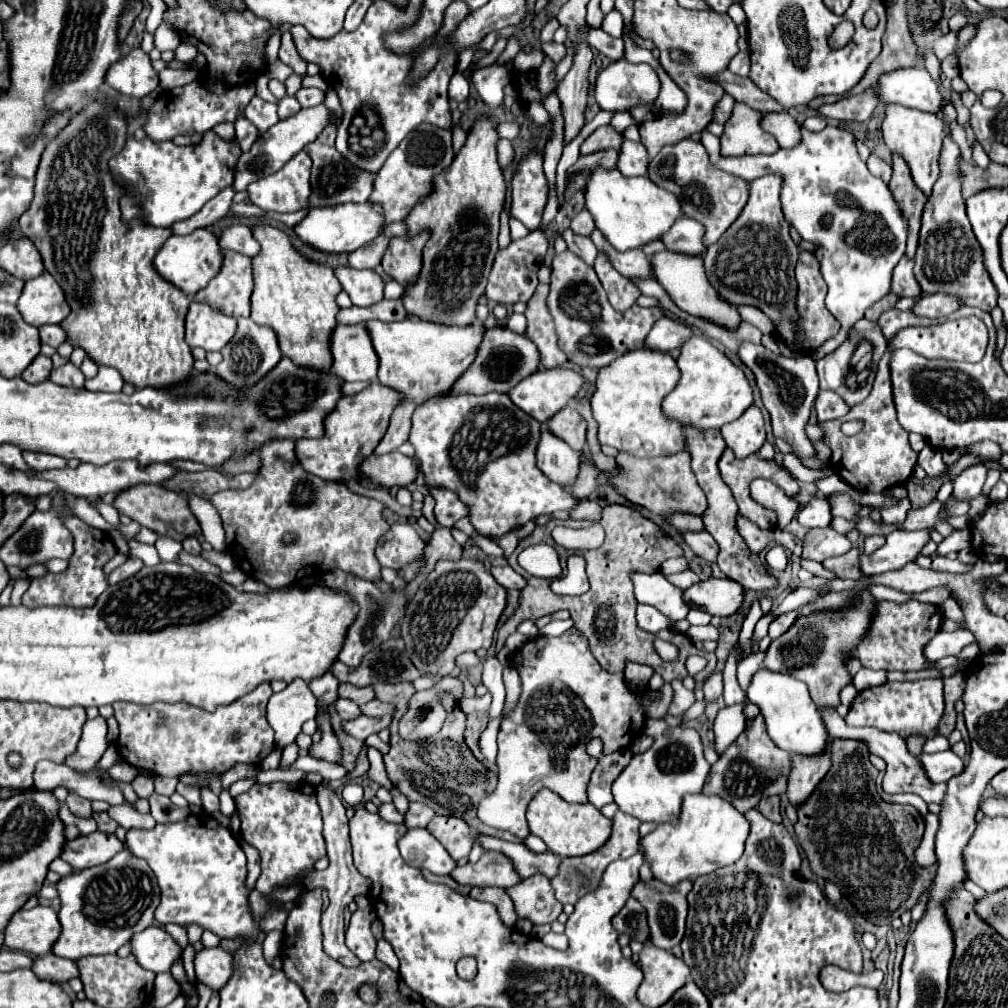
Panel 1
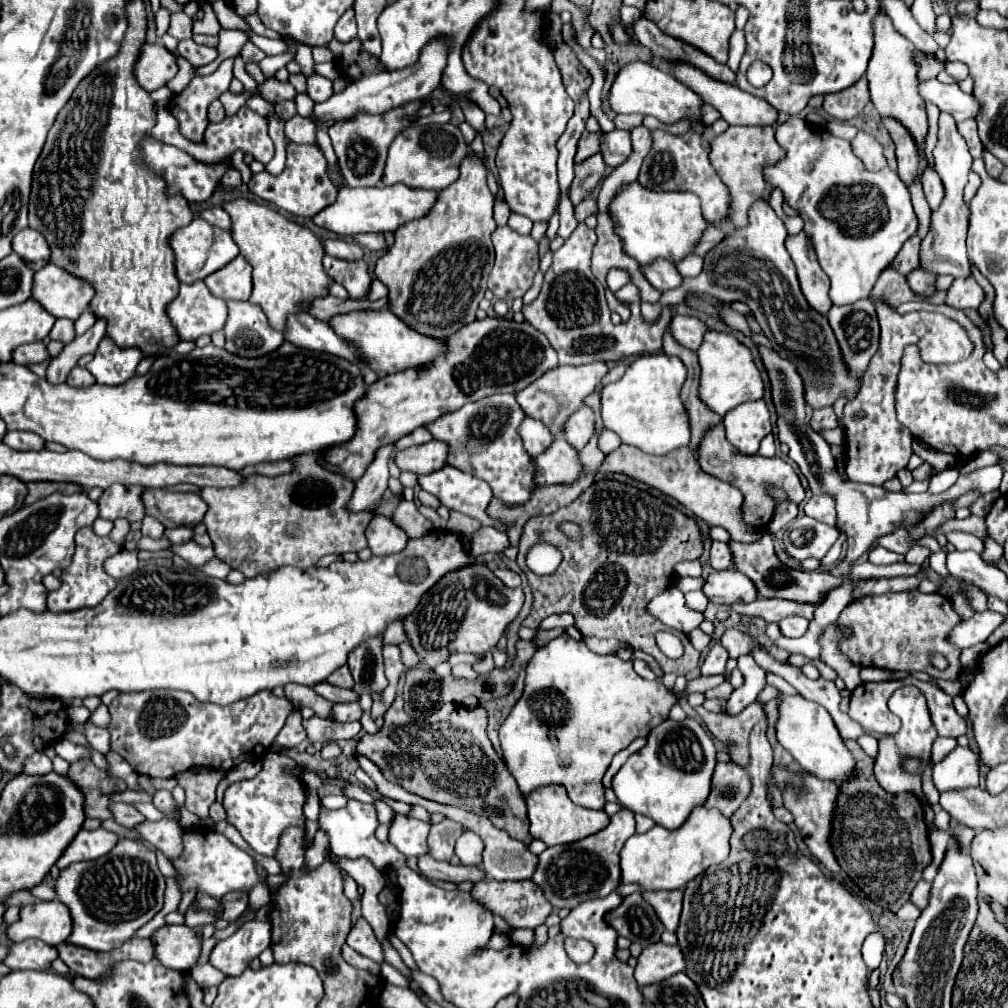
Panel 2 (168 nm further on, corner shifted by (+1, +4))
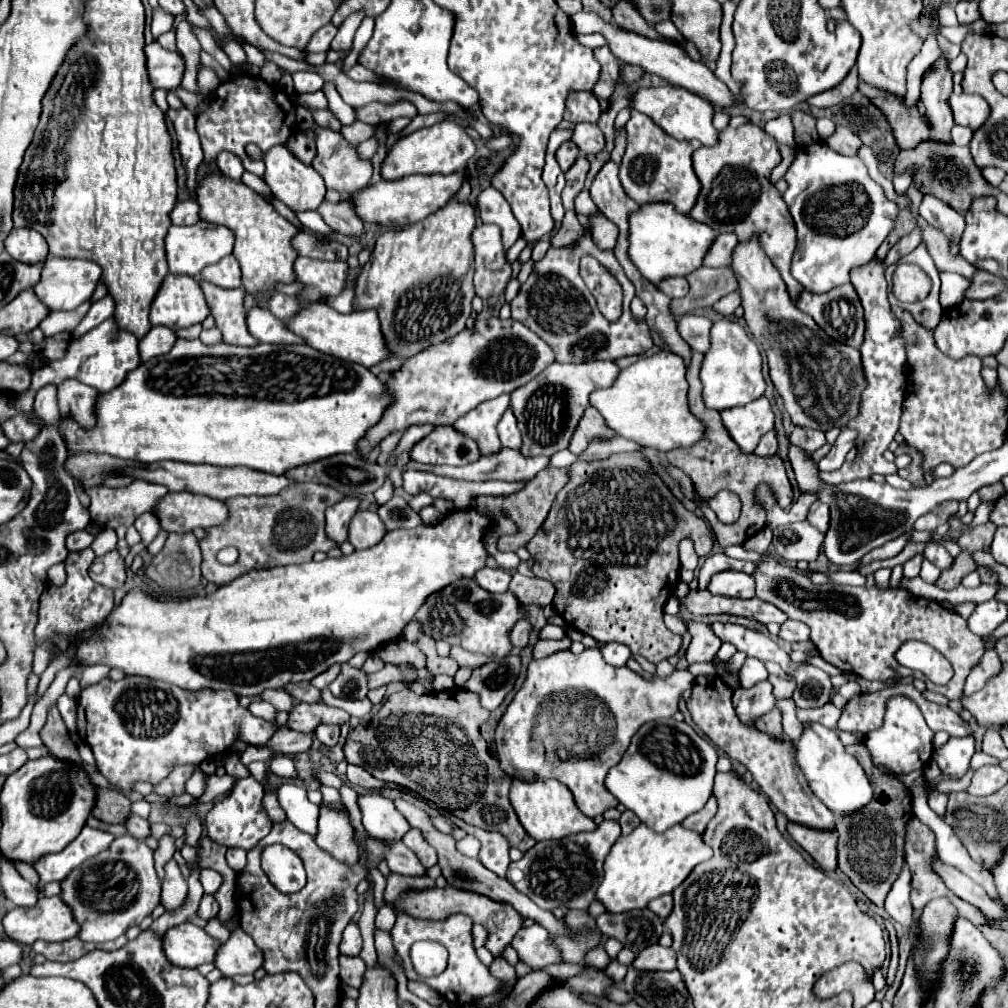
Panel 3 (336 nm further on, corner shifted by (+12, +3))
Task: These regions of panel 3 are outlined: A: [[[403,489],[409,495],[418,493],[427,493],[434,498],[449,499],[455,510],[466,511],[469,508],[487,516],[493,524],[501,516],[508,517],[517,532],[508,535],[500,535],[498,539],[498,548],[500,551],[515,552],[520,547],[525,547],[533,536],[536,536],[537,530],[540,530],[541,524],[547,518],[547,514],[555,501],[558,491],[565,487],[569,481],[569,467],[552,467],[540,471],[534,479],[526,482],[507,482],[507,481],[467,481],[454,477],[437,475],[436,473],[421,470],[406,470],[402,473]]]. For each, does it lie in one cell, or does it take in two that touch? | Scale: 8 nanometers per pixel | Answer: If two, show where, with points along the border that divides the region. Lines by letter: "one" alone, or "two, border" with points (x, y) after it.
A: two, border (524, 482), (515, 492), (478, 496), (471, 503), (472, 507)

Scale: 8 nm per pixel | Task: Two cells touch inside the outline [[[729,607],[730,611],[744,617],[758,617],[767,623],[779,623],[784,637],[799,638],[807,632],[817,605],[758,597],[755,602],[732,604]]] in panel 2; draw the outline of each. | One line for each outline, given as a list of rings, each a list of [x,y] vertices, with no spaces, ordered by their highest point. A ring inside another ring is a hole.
[[[758,597],[755,602],[732,604],[729,607],[730,611],[744,617],[758,617],[764,619],[767,623],[779,623],[784,618],[796,616],[804,617],[805,620],[810,621],[815,614],[817,605],[804,605],[801,602],[781,598]]]
[[[796,616],[784,618],[783,621],[779,622],[781,634],[787,638],[799,638],[804,635],[809,628],[809,621],[805,620],[804,617]]]

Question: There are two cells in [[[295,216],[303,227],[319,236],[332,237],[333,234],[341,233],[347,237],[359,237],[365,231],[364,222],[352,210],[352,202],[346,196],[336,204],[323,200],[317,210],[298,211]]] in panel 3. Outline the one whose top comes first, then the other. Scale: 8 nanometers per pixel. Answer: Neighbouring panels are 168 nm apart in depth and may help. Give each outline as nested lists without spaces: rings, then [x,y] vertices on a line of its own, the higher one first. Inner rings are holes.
[[[343,196],[342,201],[336,204],[323,200],[316,210],[323,217],[323,221],[336,233],[347,237],[359,237],[364,234],[364,222],[359,220],[349,198]]]
[[[308,209],[302,212],[298,211],[295,212],[295,216],[303,225],[303,227],[311,230],[312,232],[315,232],[316,235],[332,237],[335,232],[329,228],[329,225],[323,221],[323,217],[316,210]]]

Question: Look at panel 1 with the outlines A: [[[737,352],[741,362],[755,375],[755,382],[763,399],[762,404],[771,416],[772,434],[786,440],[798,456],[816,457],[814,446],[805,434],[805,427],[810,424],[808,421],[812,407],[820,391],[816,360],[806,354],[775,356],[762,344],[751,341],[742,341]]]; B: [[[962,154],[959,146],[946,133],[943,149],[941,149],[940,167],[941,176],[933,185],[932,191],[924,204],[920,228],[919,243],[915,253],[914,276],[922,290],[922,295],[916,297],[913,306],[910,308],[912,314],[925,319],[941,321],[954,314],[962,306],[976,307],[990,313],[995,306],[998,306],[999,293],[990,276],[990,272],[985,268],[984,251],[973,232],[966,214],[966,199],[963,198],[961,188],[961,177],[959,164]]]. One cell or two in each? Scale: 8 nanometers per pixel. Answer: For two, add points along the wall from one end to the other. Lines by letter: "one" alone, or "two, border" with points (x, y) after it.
A: one
B: two, border (922, 295), (937, 292), (946, 293), (949, 296), (954, 296), (962, 305)

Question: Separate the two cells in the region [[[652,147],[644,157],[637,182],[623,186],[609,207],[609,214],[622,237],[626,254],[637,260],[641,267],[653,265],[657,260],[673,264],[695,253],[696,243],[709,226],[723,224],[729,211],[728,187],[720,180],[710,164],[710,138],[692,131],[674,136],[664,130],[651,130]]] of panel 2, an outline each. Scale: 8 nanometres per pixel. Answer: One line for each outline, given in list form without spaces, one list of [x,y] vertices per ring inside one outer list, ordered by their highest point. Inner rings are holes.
[[[651,130],[652,147],[644,157],[637,181],[645,189],[655,192],[687,191],[701,201],[704,219],[713,225],[723,224],[729,211],[728,187],[720,180],[710,164],[710,138],[692,131],[674,136],[664,130]]]
[[[637,182],[623,186],[609,207],[609,214],[622,237],[626,254],[637,260],[641,267],[653,265],[657,260],[673,264],[695,253],[696,243],[713,223],[704,219],[701,201],[687,191],[655,192]]]

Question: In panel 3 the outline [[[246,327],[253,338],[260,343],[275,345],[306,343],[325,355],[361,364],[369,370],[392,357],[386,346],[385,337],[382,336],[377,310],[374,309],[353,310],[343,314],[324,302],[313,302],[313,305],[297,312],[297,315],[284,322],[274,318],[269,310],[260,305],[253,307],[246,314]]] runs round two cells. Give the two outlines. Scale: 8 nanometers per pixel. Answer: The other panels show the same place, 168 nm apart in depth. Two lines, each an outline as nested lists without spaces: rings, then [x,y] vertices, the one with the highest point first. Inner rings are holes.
[[[313,302],[313,305],[297,312],[297,315],[286,320],[286,327],[302,338],[303,343],[314,350],[333,355],[336,359],[344,359],[350,363],[361,364],[369,370],[387,359],[391,359],[385,337],[382,336],[381,322],[377,310],[353,310],[350,313],[342,312],[329,307],[324,302]]]
[[[263,305],[253,307],[246,314],[246,327],[254,339],[267,344],[302,344],[302,338],[286,327],[286,322],[274,318]]]

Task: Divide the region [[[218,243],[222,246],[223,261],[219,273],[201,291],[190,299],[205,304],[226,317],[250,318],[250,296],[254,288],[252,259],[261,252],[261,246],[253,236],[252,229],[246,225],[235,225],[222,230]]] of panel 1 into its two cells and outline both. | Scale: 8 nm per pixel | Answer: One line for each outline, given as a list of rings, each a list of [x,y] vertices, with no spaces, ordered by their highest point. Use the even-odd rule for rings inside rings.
[[[235,225],[222,230],[218,239],[220,246],[230,248],[253,259],[261,252],[261,246],[246,225]]]
[[[222,247],[223,261],[219,273],[201,291],[196,292],[190,299],[193,302],[205,304],[226,317],[250,318],[250,296],[254,288],[252,259],[233,249]]]

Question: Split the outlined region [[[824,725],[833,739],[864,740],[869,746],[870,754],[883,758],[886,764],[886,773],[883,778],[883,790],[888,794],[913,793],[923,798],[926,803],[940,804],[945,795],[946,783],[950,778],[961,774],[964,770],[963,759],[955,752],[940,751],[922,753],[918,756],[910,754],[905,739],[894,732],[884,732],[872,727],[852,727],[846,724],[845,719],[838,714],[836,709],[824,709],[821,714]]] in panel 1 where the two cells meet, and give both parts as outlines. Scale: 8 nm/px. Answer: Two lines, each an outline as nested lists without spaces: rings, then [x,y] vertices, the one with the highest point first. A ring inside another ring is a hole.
[[[824,709],[821,714],[824,725],[833,739],[854,739],[864,740],[869,746],[870,754],[883,758],[886,764],[886,773],[883,778],[883,790],[888,794],[913,793],[923,798],[926,803],[940,804],[945,795],[946,783],[934,783],[926,777],[922,764],[918,761],[918,756],[910,754],[906,746],[905,739],[900,734],[894,732],[884,732],[872,727],[852,727],[846,724],[845,719],[838,714],[836,709]]]
[[[952,751],[922,753],[918,761],[921,762],[926,777],[934,783],[948,783],[950,778],[964,770],[963,759]]]

